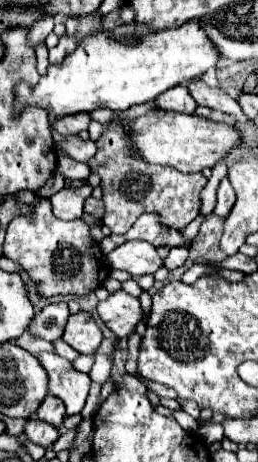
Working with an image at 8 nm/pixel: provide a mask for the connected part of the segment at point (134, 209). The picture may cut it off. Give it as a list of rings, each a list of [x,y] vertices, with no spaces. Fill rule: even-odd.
[[[111,120],[109,124],[105,124],[103,134],[95,142],[97,154],[87,162],[91,172],[101,178],[105,206],[101,222],[109,226],[111,234],[125,234],[125,222],[129,224],[141,214],[151,212],[159,214],[159,218],[163,218],[163,224],[167,226],[173,226],[177,230],[185,228],[199,214],[199,194],[207,184],[207,178],[201,172],[181,174],[171,166],[153,166],[149,162],[143,162],[141,158],[131,158],[131,154],[127,154],[127,140],[123,138],[123,130],[127,130],[127,122]]]

